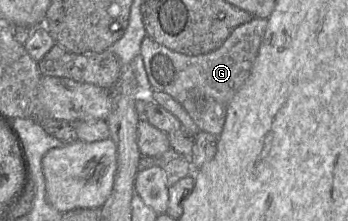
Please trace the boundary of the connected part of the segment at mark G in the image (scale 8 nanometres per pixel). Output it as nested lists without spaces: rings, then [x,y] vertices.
[[[254,17],[235,28],[217,50],[195,56],[173,51],[147,35],[140,50],[153,90],[169,94],[180,104],[189,97],[203,95],[228,104],[250,76],[267,25],[268,19]]]

